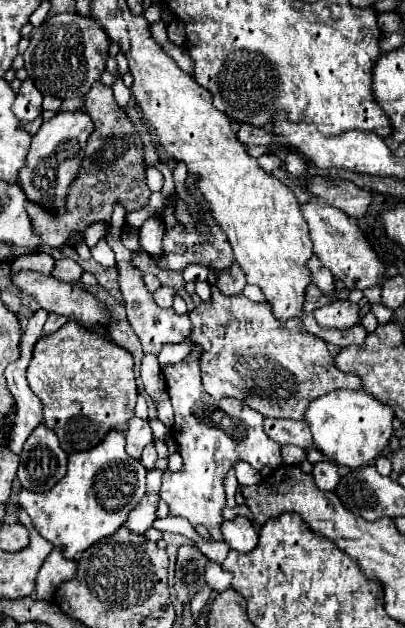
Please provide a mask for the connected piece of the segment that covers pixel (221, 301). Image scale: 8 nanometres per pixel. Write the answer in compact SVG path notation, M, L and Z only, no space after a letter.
M212 286L212 302L198 304L190 312L190 320L192 320L190 344L192 348L194 346L200 348L202 386L212 398L238 398L252 410L260 412L264 418L302 420L308 402L312 402L314 398L320 398L338 388L348 390L362 388L362 380L358 378L358 374L342 372L336 368L326 342L310 334L304 334L300 330L298 318L288 320L284 324L276 320L268 302L252 302L244 294L224 296L216 286Z

